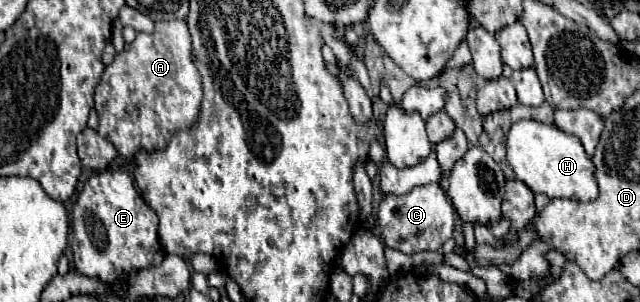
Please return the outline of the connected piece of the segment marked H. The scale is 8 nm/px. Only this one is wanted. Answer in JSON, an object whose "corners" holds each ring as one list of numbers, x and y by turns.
{"corners":[[521,120,511,126,507,136,507,160,515,176,525,182,535,194,545,194,549,198,571,198,571,200,595,200,599,196,599,186,595,180,595,164,591,156,581,146,575,134,567,134,557,126]]}

